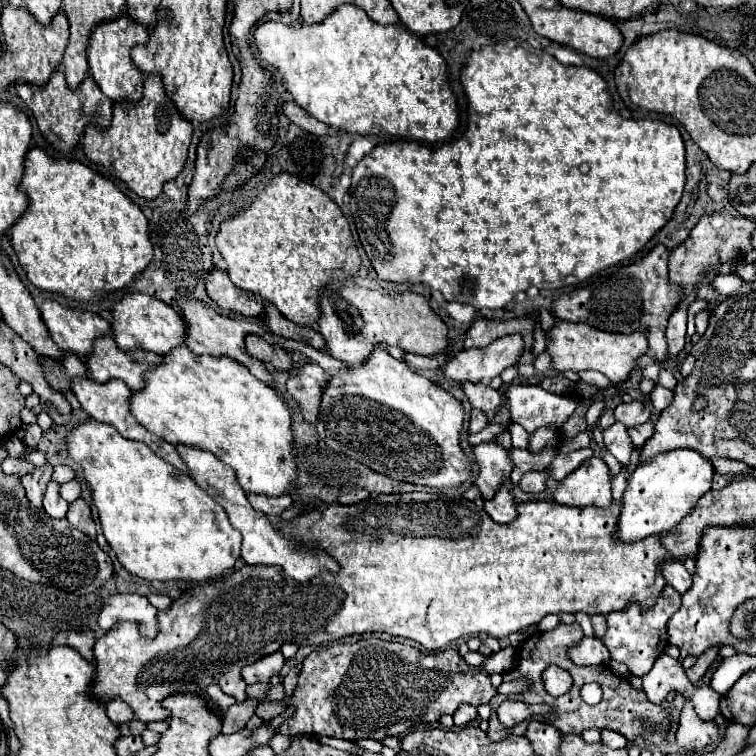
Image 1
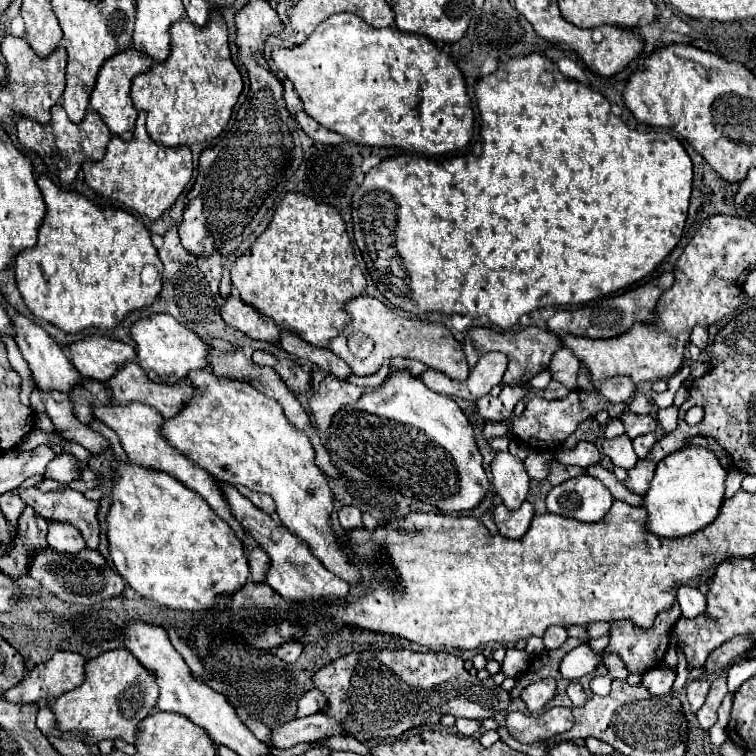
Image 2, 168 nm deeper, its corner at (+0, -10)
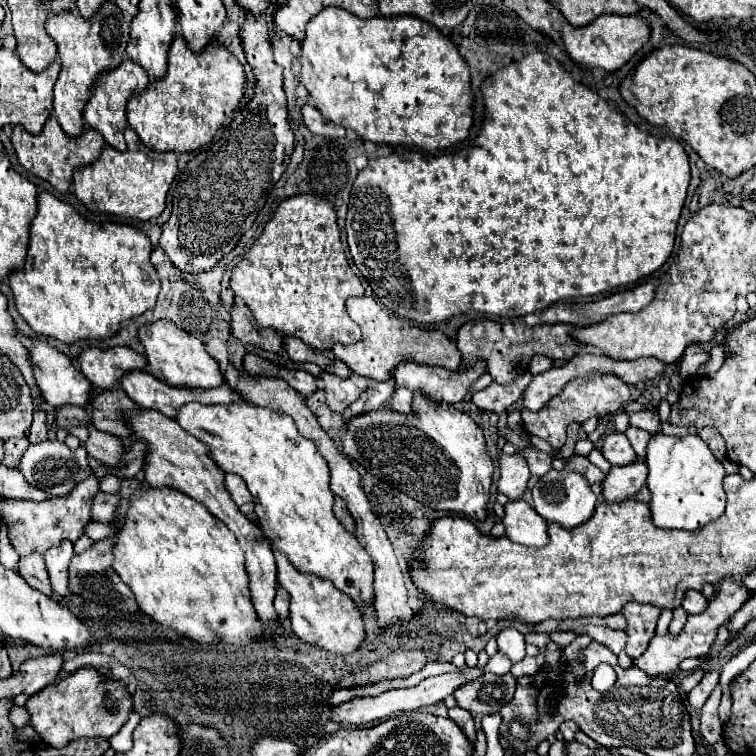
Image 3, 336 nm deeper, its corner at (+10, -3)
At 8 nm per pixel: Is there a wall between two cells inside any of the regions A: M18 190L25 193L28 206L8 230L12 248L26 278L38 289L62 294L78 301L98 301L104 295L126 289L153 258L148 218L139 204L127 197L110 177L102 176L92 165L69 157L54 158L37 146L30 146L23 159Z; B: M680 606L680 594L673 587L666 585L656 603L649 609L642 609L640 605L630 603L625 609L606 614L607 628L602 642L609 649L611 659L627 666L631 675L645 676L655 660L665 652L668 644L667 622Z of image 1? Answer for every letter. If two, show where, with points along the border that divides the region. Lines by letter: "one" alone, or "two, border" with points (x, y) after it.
A: one
B: one

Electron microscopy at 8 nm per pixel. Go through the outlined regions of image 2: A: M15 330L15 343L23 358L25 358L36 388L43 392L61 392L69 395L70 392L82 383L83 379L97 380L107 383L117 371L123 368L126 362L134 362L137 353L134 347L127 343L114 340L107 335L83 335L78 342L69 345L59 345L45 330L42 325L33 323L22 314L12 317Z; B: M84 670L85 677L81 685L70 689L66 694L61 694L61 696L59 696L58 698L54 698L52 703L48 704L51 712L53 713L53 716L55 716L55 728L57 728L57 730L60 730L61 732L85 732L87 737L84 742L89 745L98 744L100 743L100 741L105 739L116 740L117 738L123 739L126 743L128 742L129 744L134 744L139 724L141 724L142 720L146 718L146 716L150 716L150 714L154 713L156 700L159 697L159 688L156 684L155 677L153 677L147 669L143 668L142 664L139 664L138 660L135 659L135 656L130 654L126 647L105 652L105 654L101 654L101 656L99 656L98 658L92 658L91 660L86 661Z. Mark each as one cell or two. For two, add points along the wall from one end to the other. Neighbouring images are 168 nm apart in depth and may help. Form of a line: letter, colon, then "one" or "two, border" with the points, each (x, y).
A: two, border (64, 346), (63, 350), (68, 359), (84, 378)
B: one

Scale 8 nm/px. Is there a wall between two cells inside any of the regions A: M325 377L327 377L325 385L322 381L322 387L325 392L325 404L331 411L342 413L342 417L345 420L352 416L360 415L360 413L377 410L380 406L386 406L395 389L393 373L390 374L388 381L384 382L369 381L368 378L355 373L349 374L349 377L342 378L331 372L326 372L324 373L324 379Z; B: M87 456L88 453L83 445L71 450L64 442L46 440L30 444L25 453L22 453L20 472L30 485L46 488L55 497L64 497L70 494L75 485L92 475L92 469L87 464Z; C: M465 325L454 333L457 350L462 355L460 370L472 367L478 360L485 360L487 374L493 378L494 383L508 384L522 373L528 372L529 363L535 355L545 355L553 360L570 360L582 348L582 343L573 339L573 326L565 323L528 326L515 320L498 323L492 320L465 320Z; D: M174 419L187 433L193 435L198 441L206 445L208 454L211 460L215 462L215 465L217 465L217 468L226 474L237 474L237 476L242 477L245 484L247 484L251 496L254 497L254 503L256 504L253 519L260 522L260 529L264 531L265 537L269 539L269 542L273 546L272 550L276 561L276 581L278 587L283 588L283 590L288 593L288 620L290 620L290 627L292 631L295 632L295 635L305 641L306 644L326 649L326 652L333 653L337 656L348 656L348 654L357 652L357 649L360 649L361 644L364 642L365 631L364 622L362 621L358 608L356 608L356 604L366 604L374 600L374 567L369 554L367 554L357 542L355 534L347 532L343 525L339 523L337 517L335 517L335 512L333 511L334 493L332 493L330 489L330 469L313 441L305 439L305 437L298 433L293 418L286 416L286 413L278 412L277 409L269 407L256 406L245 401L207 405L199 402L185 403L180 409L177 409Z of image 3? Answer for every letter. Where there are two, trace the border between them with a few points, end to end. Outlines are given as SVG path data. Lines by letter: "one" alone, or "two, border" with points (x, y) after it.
A: two, border (369, 381), (360, 395), (341, 412)
B: one
C: one
D: two, border (273, 547), (277, 548), (296, 568), (302, 572), (309, 572), (328, 579), (356, 603)

